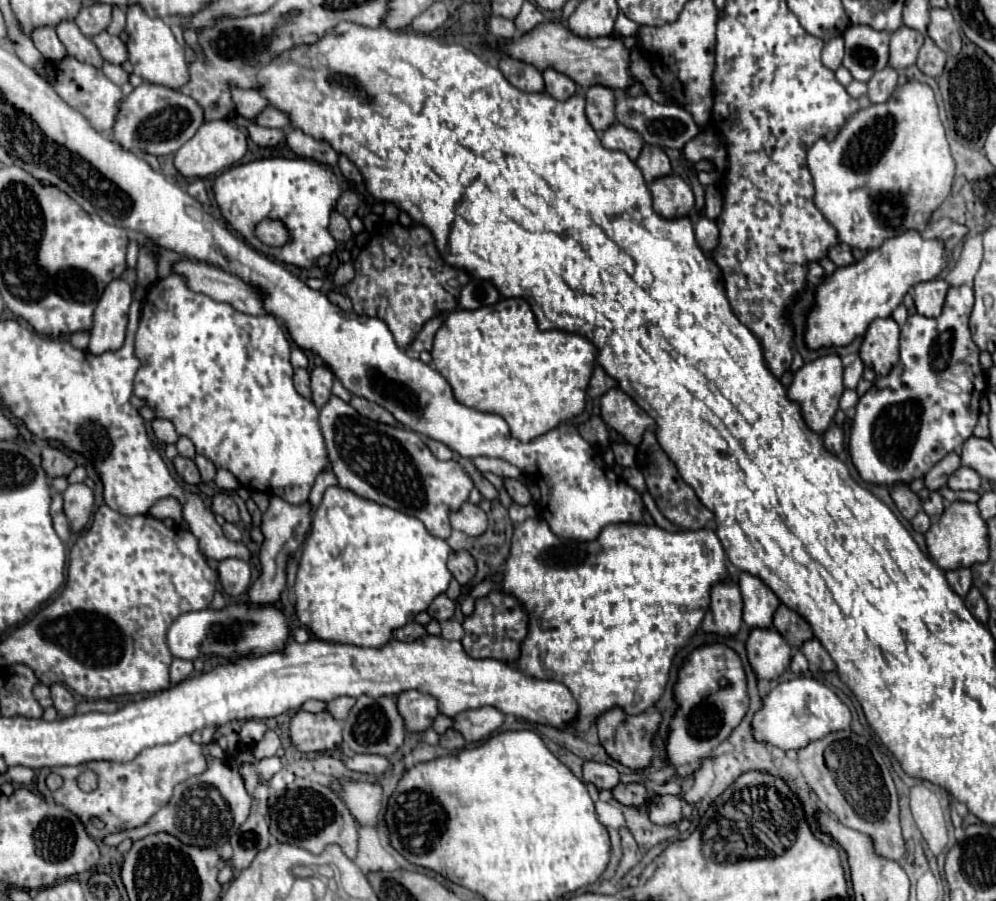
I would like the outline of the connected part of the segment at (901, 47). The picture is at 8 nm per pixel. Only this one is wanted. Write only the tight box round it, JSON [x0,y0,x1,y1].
[889,26,923,70]

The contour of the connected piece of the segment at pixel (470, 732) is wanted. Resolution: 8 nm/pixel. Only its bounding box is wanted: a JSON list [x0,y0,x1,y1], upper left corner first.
[453,706,503,742]

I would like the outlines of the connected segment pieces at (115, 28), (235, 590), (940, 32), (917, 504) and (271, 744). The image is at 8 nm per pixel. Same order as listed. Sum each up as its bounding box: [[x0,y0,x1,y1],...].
[[107,8,125,36],[219,558,251,596],[927,8,961,54],[891,482,921,520],[253,730,281,760]]

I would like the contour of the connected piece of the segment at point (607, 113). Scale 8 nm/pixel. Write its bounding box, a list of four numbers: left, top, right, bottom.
[585,86,615,132]

